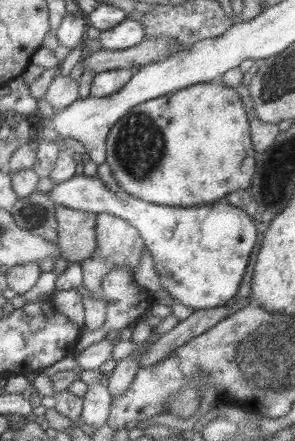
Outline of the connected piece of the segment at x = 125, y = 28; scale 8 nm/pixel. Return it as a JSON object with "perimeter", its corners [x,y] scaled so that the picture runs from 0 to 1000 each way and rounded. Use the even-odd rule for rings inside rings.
{"perimeter":[[[434,36],[397,59],[342,70],[332,88],[349,111],[410,116],[485,98],[492,79],[492,59],[478,54],[478,48],[451,45]]]}

